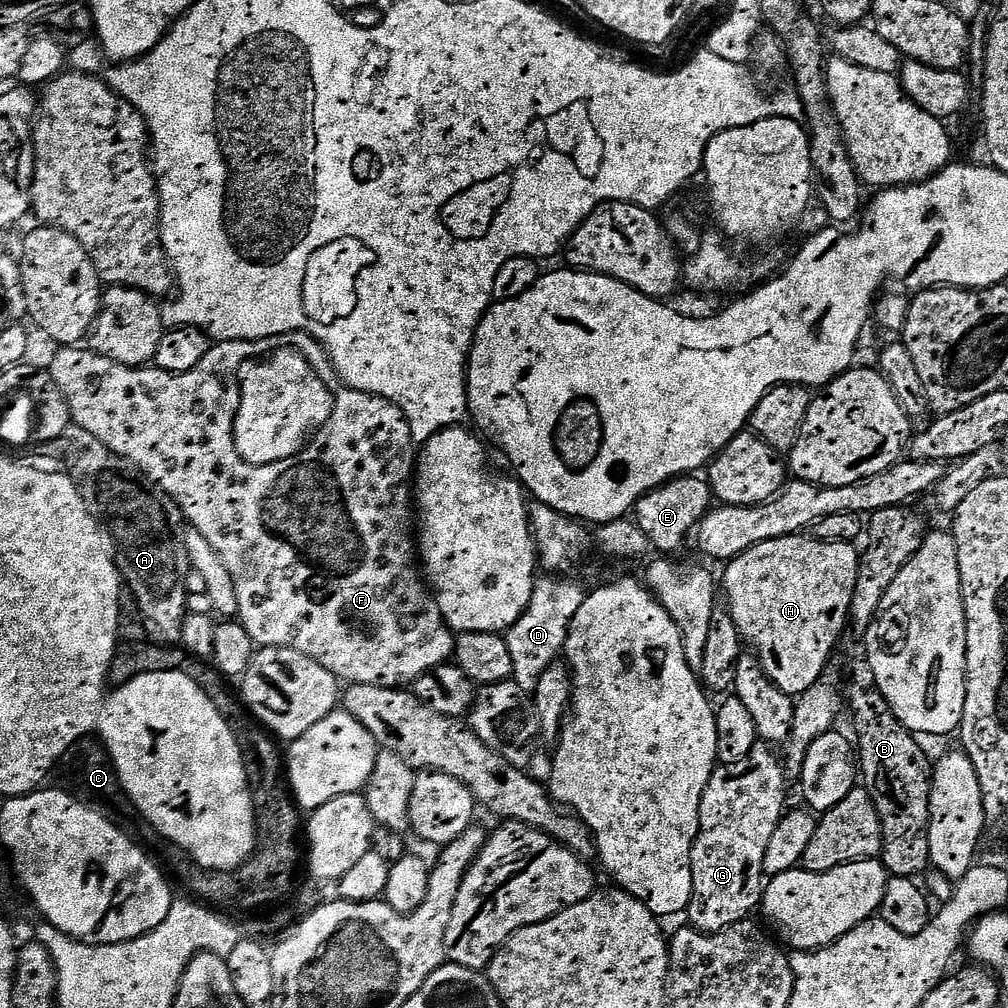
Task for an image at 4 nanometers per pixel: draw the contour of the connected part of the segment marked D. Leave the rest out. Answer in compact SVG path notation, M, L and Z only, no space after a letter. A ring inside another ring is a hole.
M572 578L541 579L531 596L531 605L504 634L510 651L513 680L530 694L535 693L545 670L563 653L570 622L578 614L586 595L585 589L582 590L578 583L568 579Z

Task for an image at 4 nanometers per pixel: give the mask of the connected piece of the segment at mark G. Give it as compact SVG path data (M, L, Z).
M757 750L749 754L745 760L738 762L737 764L725 764L717 767L716 771L712 773L710 782L706 786L706 790L702 794L702 802L700 803L700 829L696 835L696 841L694 842L694 850L692 851L692 901L688 904L688 910L686 913L687 923L698 929L700 932L721 932L731 926L731 924L737 924L743 920L749 919L753 915L752 911L761 907L764 898L764 886L766 883L766 877L764 875L764 859L766 858L766 846L770 846L770 838L774 838L774 830L778 826L780 817L784 815L786 811L786 805L784 805L784 799L788 796L788 780L784 777L784 768L776 761L775 751Z

